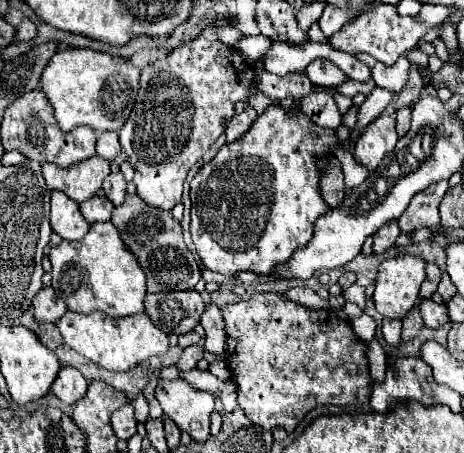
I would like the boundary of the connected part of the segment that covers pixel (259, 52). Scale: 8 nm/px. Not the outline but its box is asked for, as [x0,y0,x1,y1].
[233,35,271,63]

